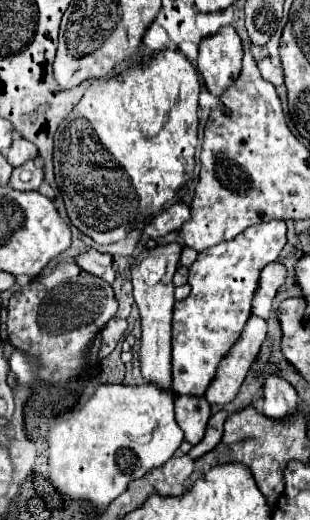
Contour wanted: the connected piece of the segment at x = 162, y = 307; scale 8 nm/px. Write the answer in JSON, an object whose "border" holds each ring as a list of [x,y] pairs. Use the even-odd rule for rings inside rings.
{"border":[[[178,243],[160,245],[154,249],[146,249],[134,257],[130,265],[130,279],[134,285],[134,299],[140,309],[142,319],[142,343],[140,343],[140,365],[142,375],[148,383],[156,383],[162,389],[170,389],[172,371],[170,371],[170,357],[172,357],[172,307],[174,307],[174,271],[180,261],[182,247]]]}

